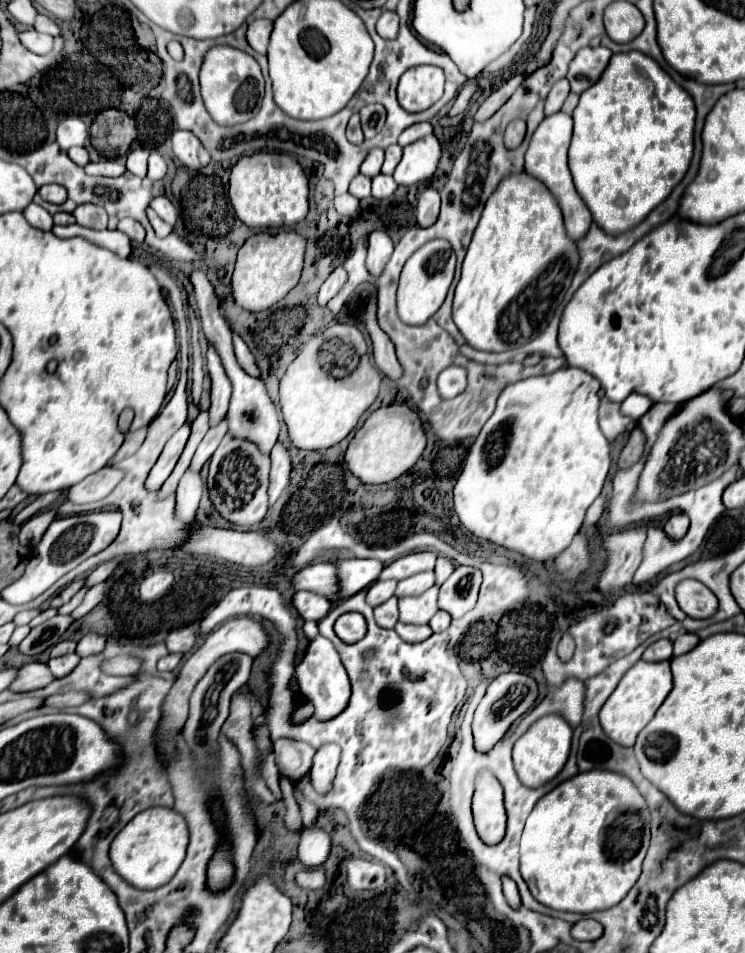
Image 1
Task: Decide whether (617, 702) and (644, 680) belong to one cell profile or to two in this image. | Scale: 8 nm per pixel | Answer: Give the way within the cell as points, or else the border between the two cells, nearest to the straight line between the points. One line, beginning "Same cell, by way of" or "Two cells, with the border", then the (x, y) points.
Same cell, by way of (632, 693)

